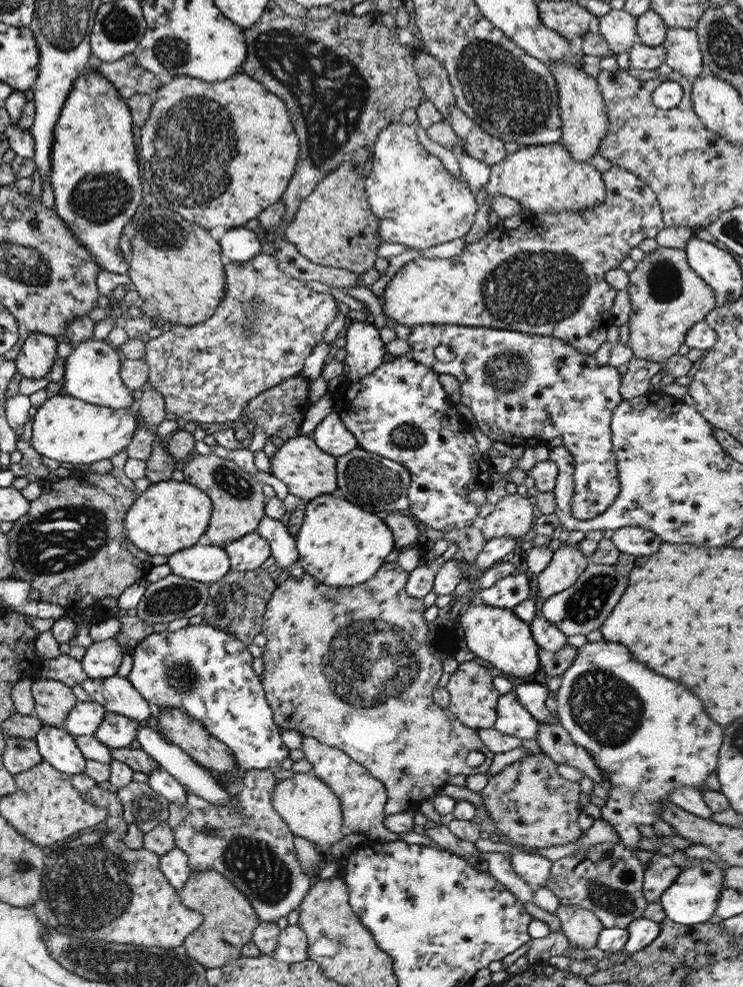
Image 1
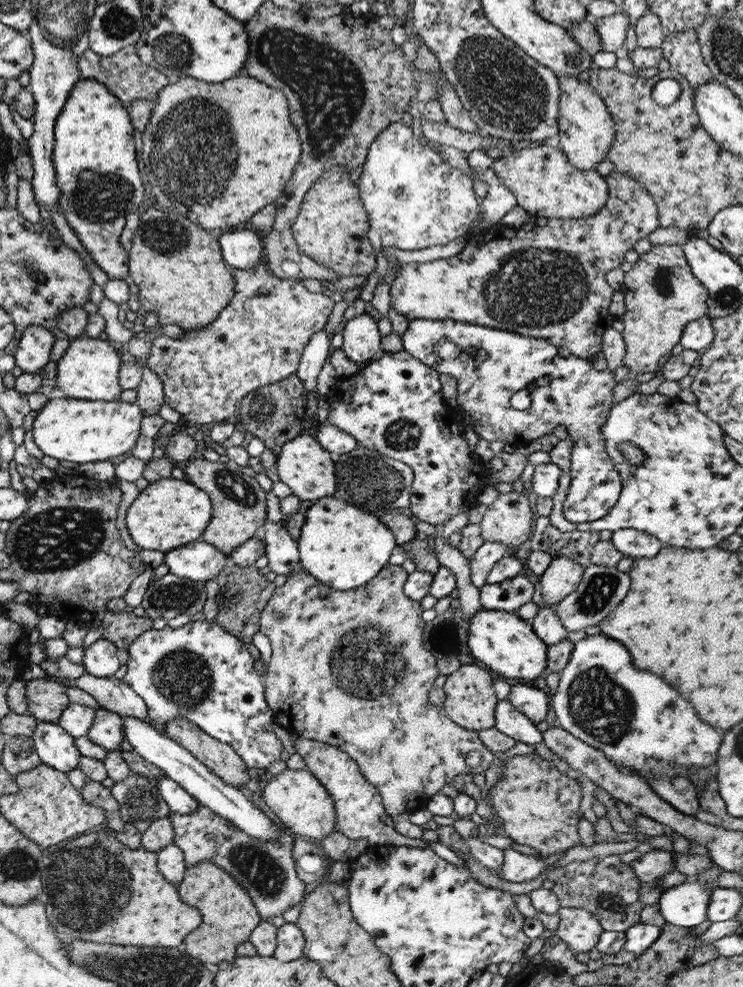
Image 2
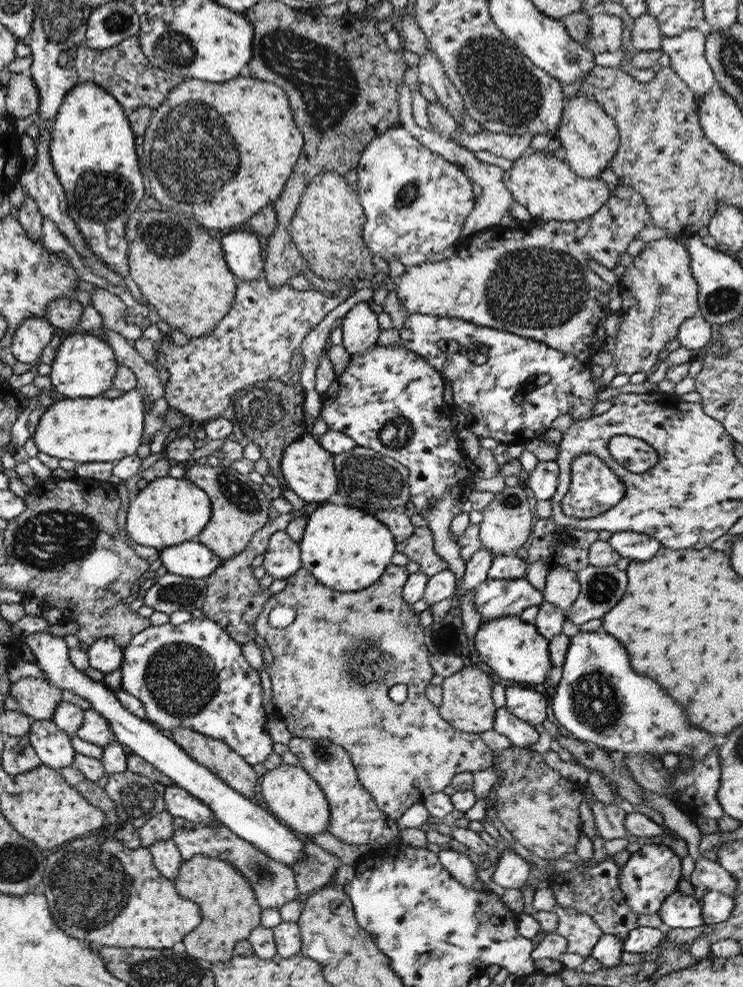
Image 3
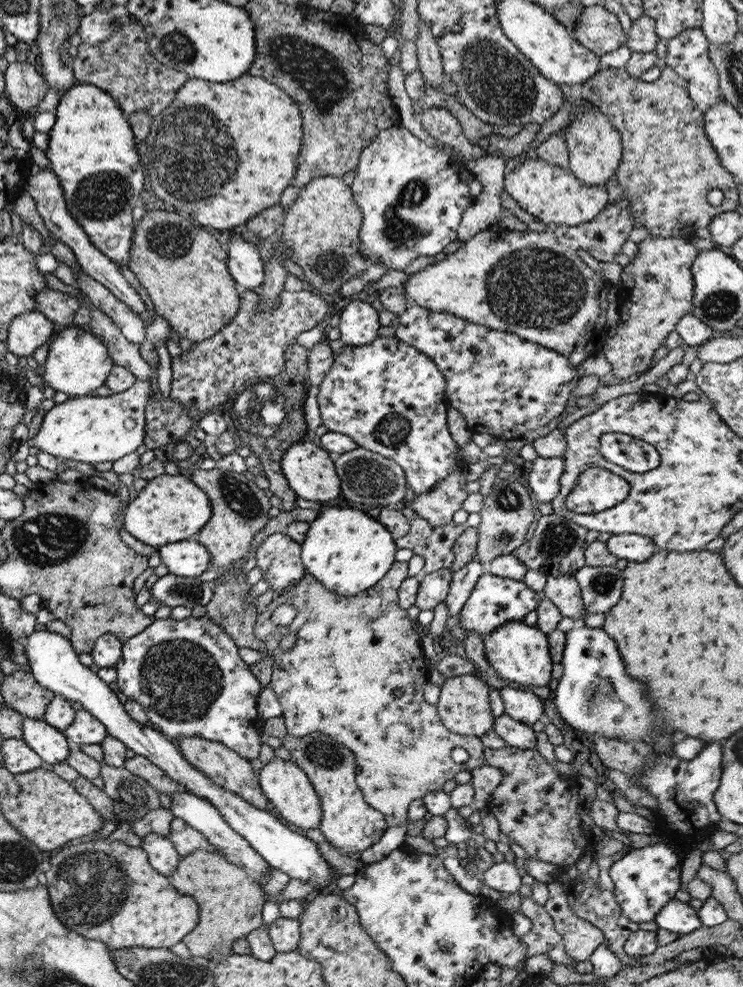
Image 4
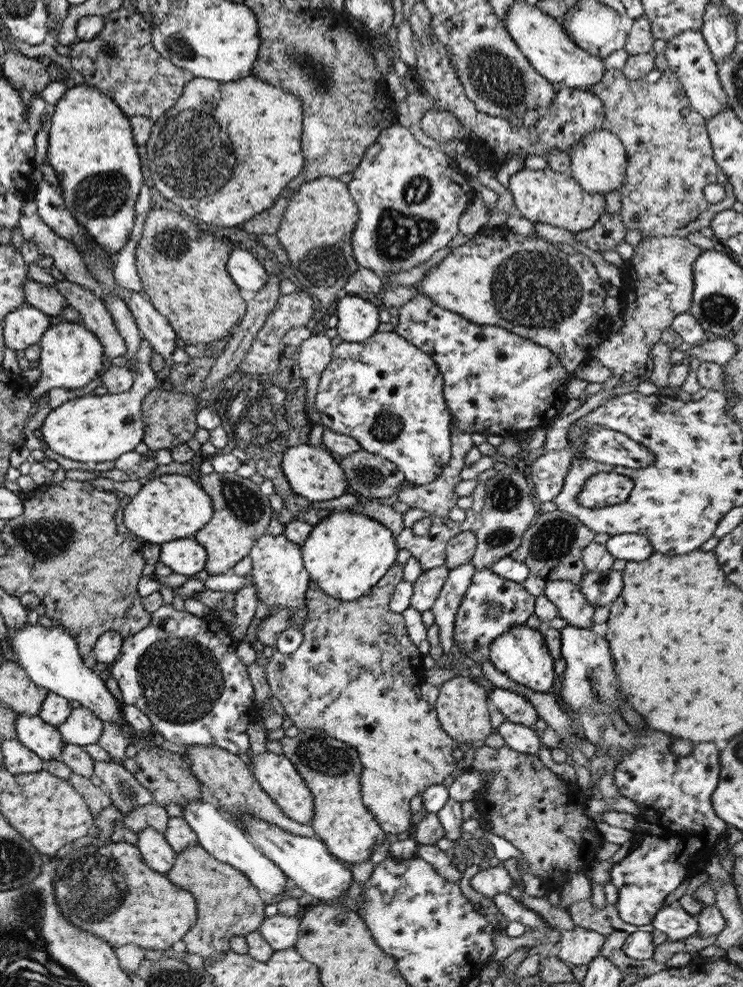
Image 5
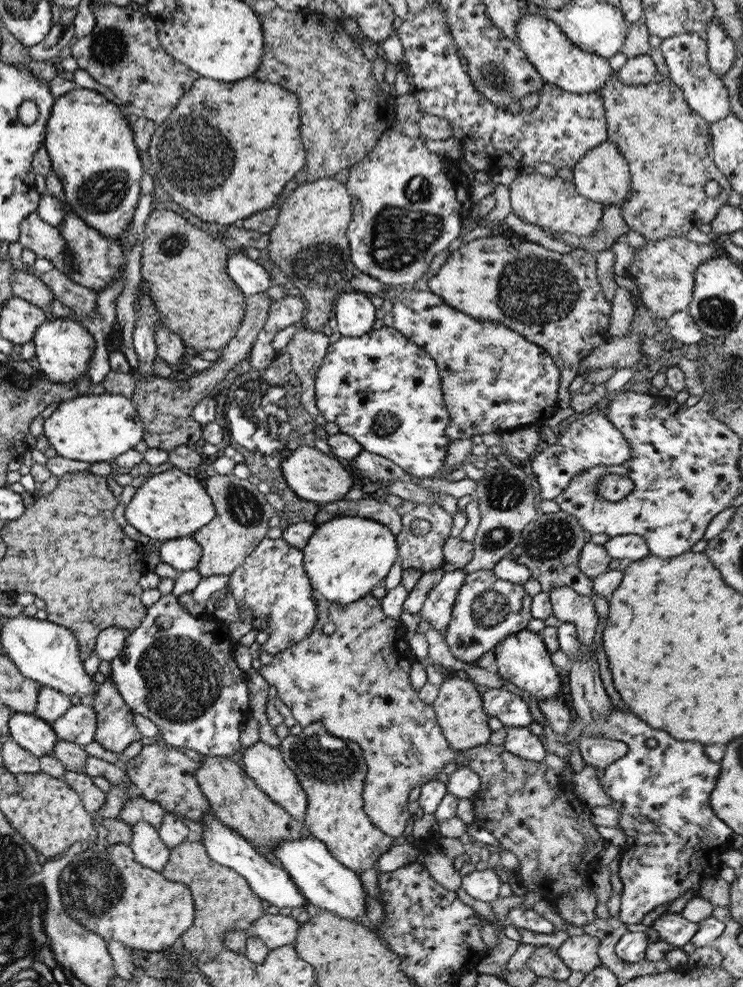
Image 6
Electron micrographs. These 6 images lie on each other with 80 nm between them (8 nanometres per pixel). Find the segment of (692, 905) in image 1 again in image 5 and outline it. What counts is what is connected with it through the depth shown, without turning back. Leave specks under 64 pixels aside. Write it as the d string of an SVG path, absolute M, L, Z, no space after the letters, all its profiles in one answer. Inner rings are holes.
M676 904L661 908L651 920L653 929L667 935L667 941L683 940L698 930L696 918Z

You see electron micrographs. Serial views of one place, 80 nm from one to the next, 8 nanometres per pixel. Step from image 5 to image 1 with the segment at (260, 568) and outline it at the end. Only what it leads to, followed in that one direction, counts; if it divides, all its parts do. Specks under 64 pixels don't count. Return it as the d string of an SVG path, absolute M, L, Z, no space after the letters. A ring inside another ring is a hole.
M266 515L260 518L255 527L256 533L263 538L269 546L269 556L275 559L277 568L289 569L297 564L298 553L295 547L293 534L287 529L284 521L271 519Z

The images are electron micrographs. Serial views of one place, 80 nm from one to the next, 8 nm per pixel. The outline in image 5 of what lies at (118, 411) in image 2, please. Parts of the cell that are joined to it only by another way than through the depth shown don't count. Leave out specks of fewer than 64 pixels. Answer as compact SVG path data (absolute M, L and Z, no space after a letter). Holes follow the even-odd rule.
M142 338L140 340L139 348L136 352L136 357L138 358L138 366L137 371L134 372L134 379L131 385L131 388L129 390L126 390L125 392L119 393L117 396L114 394L106 393L104 395L94 395L94 394L87 394L82 395L80 397L75 397L73 399L67 400L64 404L61 404L61 406L57 406L56 408L53 408L47 416L45 416L45 419L43 420L43 423L41 424L40 431L41 436L43 437L43 443L45 443L45 447L51 452L54 452L55 454L59 454L59 456L62 456L63 458L69 458L69 460L77 460L77 462L86 462L87 464L93 465L97 462L103 462L105 460L115 460L117 457L121 457L123 454L129 453L134 451L134 448L142 441L143 437L143 424L141 422L141 400L142 398L152 389L155 388L155 386L160 382L161 376L154 373L153 370L151 370L151 367L149 367L149 357L150 352L153 351L150 347L150 344Z

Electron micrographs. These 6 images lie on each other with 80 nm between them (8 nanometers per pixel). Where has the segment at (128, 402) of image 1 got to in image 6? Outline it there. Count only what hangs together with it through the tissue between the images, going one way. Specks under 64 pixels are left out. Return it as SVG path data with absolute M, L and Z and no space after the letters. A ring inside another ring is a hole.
M49 318L34 330L31 342L40 372L49 382L69 382L86 374L95 341L91 334L77 320L71 318Z

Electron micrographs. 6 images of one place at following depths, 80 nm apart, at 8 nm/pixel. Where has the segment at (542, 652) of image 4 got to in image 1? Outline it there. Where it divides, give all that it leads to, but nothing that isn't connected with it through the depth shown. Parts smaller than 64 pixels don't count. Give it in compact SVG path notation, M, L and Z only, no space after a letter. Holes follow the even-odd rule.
M472 601L464 606L463 611L460 611L458 623L463 630L463 640L467 648L477 658L489 662L497 670L515 677L536 674L539 670L537 668L539 648L533 640L529 624L517 618L512 609L500 609Z

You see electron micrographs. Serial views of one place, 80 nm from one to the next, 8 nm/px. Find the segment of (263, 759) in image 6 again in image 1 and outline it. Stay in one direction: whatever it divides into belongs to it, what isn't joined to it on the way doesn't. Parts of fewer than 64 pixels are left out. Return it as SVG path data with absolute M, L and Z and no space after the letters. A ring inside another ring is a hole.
M313 772L294 773L291 778L276 780L272 805L294 836L318 844L324 850L344 835L338 796Z

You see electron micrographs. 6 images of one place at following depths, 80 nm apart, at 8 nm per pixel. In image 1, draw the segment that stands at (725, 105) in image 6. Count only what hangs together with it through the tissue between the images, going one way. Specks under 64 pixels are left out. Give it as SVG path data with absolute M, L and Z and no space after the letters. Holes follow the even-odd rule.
M667 28L661 45L666 50L664 63L685 78L691 80L705 70L694 29Z

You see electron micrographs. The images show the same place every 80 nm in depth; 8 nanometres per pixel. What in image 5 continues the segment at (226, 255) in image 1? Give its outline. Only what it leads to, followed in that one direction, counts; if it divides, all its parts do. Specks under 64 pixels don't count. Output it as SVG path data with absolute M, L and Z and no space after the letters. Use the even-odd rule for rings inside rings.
M235 248L231 251L225 263L230 279L240 290L257 292L268 279L268 273L263 269L251 251Z

